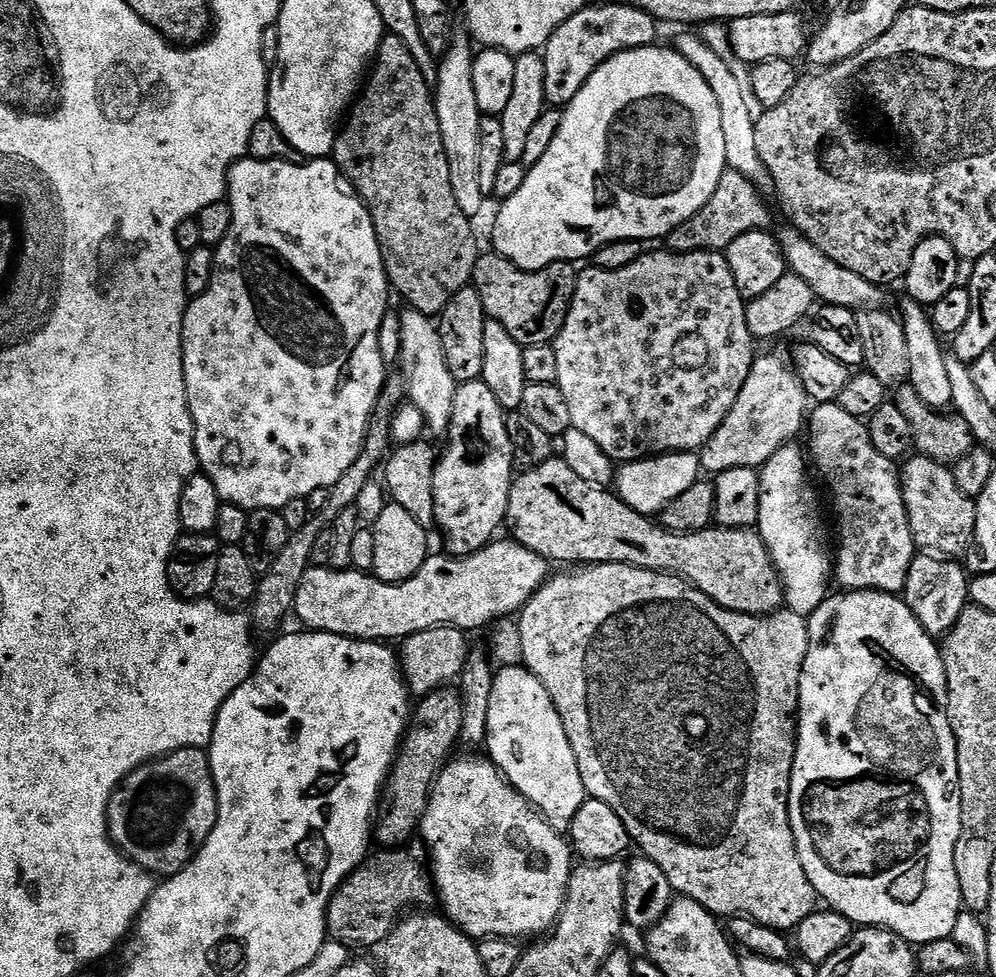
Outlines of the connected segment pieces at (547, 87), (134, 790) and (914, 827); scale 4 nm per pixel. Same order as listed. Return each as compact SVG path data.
M594 2L574 14L545 42L542 49L544 57L544 102L553 109L560 110L571 102L574 94L610 57L632 48L650 48L657 43L658 21L646 10L638 10L627 2L620 4L600 4Z
M189 746L135 768L108 802L108 834L139 868L160 878L184 869L214 830L218 802L212 768L203 747Z
M847 590L837 591L829 595L814 610L811 616L807 617L808 622L808 649L806 650L806 662L802 666L800 675L800 710L798 713L798 727L796 729L796 757L792 767L790 778L790 802L788 813L790 814L790 826L794 830L794 842L798 850L798 858L802 862L802 870L806 870L806 878L814 886L817 897L824 900L829 909L833 912L841 912L846 919L852 921L856 926L871 926L873 928L888 928L891 932L897 932L901 938L907 940L913 946L919 946L926 942L938 942L951 937L955 930L955 923L962 911L960 902L960 891L958 890L958 874L954 870L954 846L958 842L958 834L962 830L962 794L960 793L960 779L958 778L958 750L954 730L950 726L948 717L948 683L946 682L946 670L944 669L944 657L939 643L920 625L918 618L910 610L910 606L899 595L891 592L850 592Z

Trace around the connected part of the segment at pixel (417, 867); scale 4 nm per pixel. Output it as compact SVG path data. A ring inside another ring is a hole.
M411 847L390 848L377 851L377 856L371 857L368 863L351 872L342 881L340 887L332 893L332 901L328 904L328 936L335 943L345 946L361 944L364 948L372 948L383 945L385 938L390 934L390 930L396 925L396 921L401 919L409 910L417 906L424 906L428 899L433 899L434 885L430 879L429 869L426 867L426 860L416 852L411 852Z

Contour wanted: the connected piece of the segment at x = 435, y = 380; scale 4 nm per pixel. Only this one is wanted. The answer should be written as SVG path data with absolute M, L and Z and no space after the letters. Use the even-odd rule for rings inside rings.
M411 310L399 313L398 323L400 325L398 364L404 367L402 380L406 385L407 399L424 416L429 433L443 433L448 427L448 418L452 413L452 402L458 385L446 366L439 327L421 312Z

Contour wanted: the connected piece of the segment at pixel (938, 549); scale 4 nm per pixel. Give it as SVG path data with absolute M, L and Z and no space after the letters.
M912 454L903 461L898 473L900 490L917 549L931 550L945 558L963 557L976 535L976 502L973 497L958 490L951 467L919 454Z

